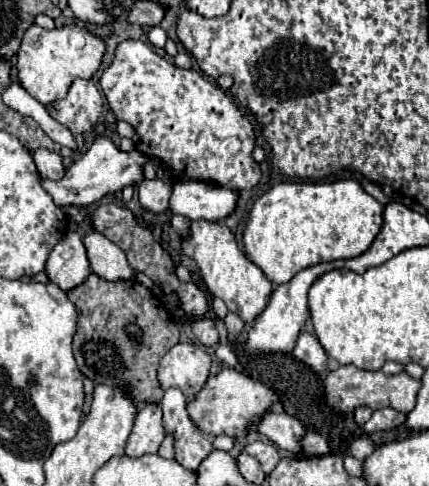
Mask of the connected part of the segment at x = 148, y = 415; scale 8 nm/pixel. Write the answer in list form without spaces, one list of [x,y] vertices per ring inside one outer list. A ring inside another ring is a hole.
[[[155,404],[143,406],[133,424],[133,432],[127,440],[125,454],[131,458],[139,458],[143,454],[155,454],[165,438],[163,420],[161,420],[161,408]]]

